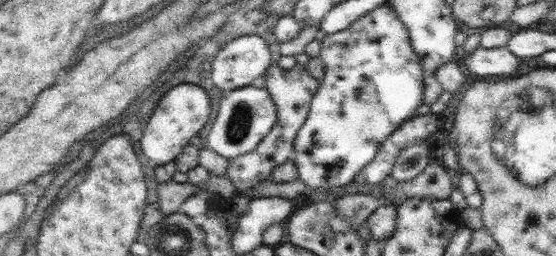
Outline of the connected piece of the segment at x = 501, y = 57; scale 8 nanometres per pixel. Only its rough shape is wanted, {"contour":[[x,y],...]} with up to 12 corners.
{"contour":[[506,46],[461,53],[470,75],[512,75],[521,60]]}

